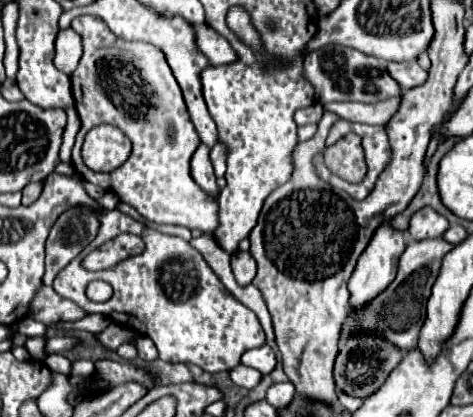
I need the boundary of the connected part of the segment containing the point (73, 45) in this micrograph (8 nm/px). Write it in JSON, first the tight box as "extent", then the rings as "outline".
{"extent":[54,30,82,74],"outline":[[[60,30],[55,40],[54,66],[64,74],[72,74],[82,56],[82,38],[72,30]]]}

